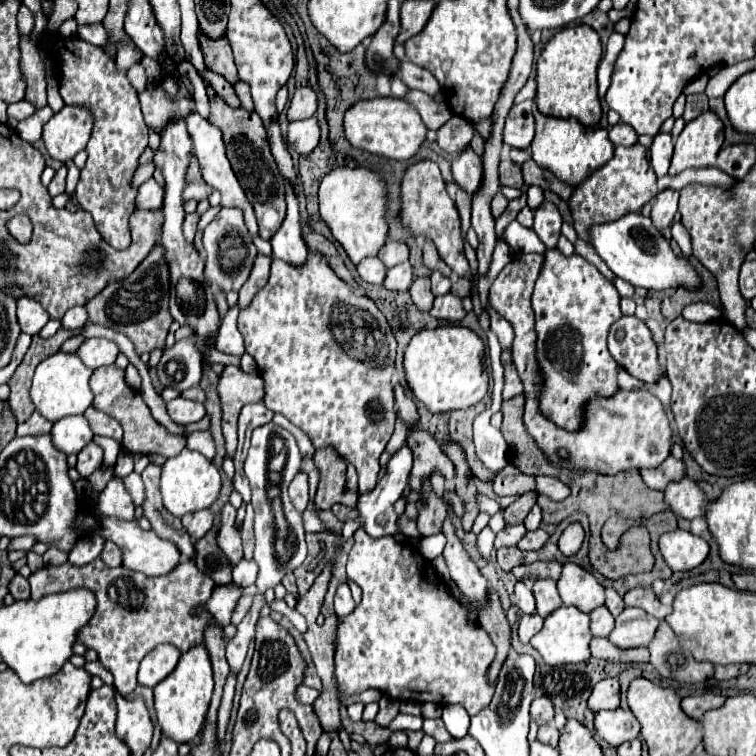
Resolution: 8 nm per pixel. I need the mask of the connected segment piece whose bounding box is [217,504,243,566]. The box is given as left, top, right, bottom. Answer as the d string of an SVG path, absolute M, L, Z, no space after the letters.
M225 504L223 514L221 514L221 530L217 534L219 546L223 552L227 552L233 566L243 558L241 532L235 528L235 514L237 514L237 510L231 504Z

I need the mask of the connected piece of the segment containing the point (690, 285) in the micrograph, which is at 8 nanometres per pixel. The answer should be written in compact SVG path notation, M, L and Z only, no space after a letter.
M629 214L615 222L593 226L589 232L589 242L595 246L597 254L605 260L611 272L633 286L641 286L645 290L667 290L677 286L685 290L699 290L703 286L701 276L689 264L689 258L677 256L663 234L653 226L651 218L641 214Z

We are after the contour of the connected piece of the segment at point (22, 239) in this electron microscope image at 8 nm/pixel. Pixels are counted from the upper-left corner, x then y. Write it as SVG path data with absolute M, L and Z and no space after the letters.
M15 214L13 218L7 220L7 230L9 230L9 236L15 238L15 242L19 244L27 244L31 242L31 232L33 232L33 224L27 216L23 214Z

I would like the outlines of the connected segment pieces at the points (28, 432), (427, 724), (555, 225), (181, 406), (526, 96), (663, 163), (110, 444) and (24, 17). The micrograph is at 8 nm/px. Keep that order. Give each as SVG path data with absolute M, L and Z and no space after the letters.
M37 410L33 412L33 416L25 422L25 424L19 424L17 426L17 436L39 436L39 434L47 434L51 432L53 428L53 422L43 418Z
M425 718L425 722L423 722L423 732L429 734L429 736L433 736L437 742L451 742L451 740L453 740L453 738L449 736L449 732L445 730L441 718Z
M543 202L535 210L535 224L533 230L537 232L539 240L547 248L555 248L559 236L561 236L561 214L551 202Z
M179 396L167 402L167 412L177 424L191 424L191 422L199 422L205 416L205 406Z
M530 77L529 80L527 80L527 84L517 92L517 96L515 96L515 104L523 102L523 100L533 100L533 98L535 98L535 90L537 90L537 84L535 84L533 77Z
M659 134L653 138L651 146L651 166L657 174L657 178L665 176L671 164L671 154L673 154L673 138L671 134Z
M95 436L95 438L93 438L93 442L95 442L95 444L99 444L99 446L103 448L103 452L105 452L105 458L103 458L101 468L111 468L111 466L115 464L115 460L117 460L119 450L121 450L119 442L117 442L117 440L113 440L113 438L105 438L105 436Z
M21 6L19 10L19 30L23 32L23 36L29 36L33 26L35 26L35 20L33 20L33 12L29 12L25 6Z

